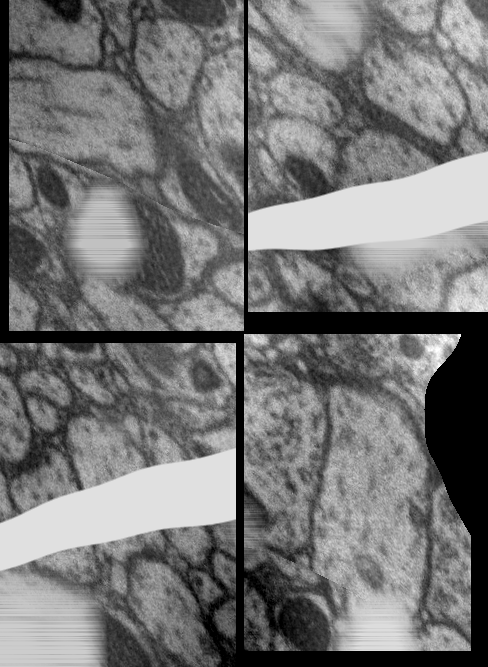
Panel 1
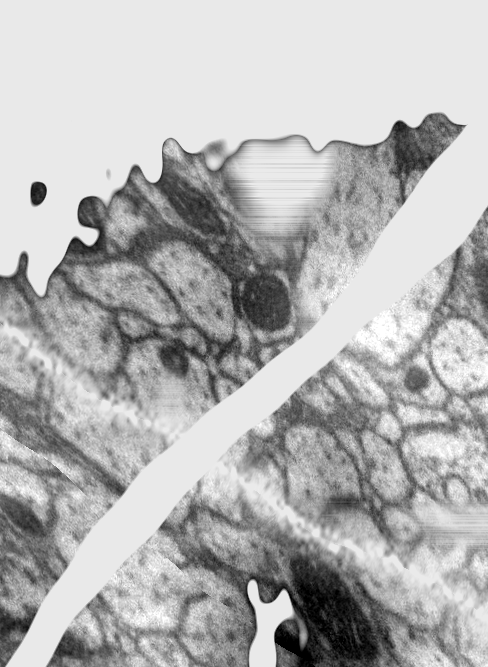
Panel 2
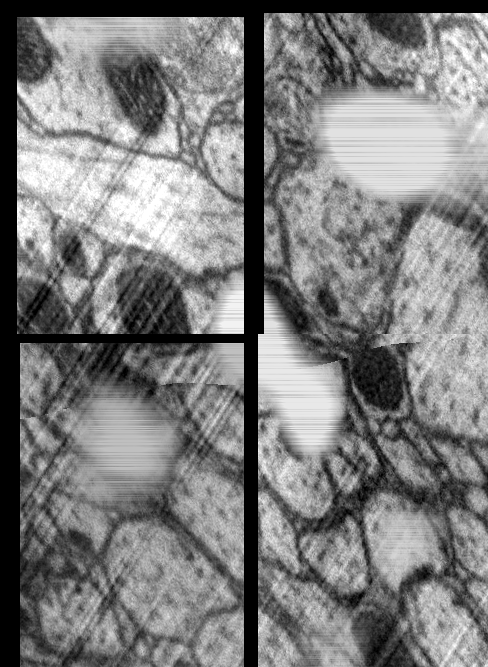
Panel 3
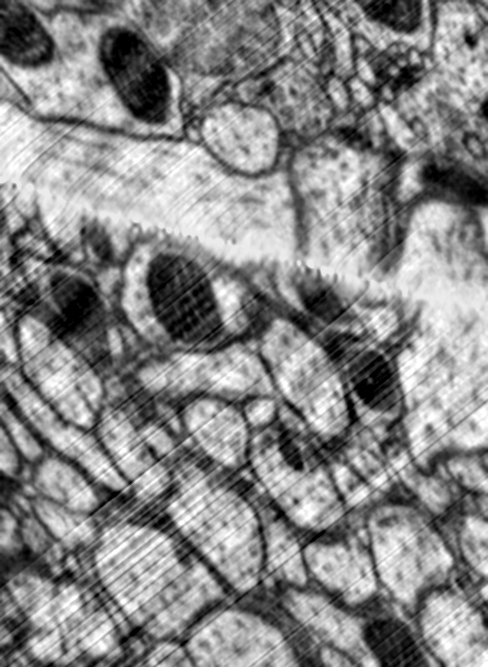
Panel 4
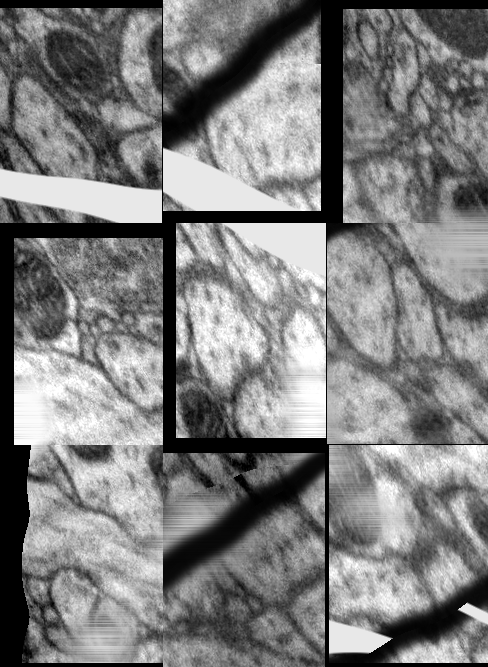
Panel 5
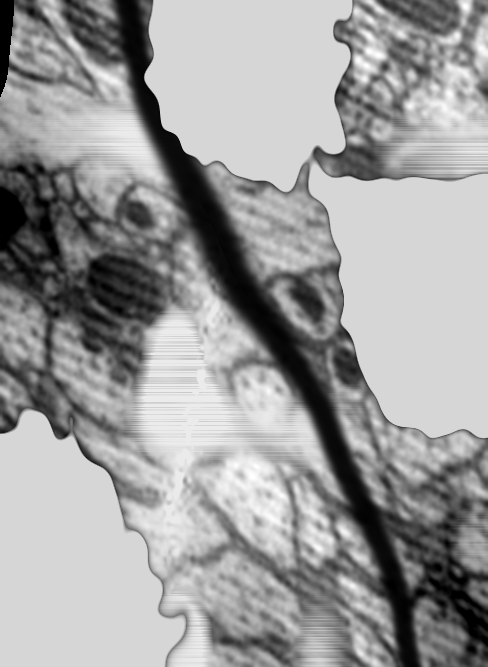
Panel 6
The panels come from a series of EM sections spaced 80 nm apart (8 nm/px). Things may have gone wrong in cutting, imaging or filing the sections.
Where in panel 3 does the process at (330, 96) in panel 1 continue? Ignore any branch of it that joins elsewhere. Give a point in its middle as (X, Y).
(72, 474)

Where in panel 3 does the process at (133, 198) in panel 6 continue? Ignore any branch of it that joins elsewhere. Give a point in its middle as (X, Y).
(79, 252)

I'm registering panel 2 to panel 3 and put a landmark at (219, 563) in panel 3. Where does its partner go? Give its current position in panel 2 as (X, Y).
(118, 488)

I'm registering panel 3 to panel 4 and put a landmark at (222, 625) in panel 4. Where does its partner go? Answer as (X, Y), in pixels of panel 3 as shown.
(219, 619)

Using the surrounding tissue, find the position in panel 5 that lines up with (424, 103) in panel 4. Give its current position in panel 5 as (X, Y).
(484, 130)

